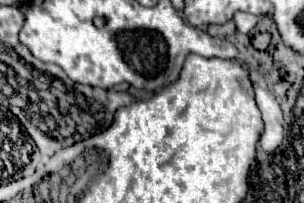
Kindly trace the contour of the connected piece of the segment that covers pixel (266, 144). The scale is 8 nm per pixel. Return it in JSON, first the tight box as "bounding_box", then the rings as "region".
{"bounding_box":[255,84,285,154],"region":[[[255,84],[255,100],[257,100],[257,106],[261,108],[263,122],[265,122],[265,132],[259,140],[259,146],[265,152],[273,154],[285,142],[285,118],[275,96],[265,86]]]}

